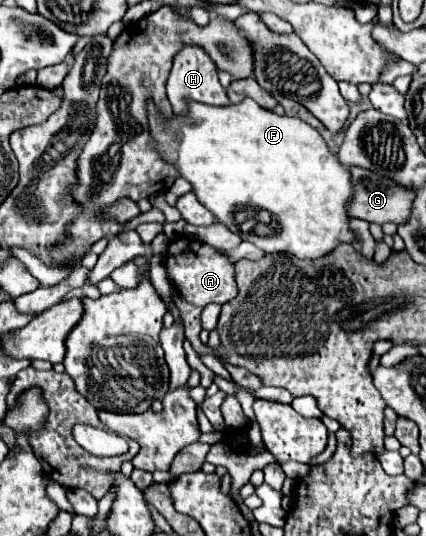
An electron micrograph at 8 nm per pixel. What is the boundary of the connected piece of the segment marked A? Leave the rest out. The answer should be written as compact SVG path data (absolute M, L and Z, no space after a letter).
M178 237L168 245L168 261L166 261L166 269L168 269L168 279L172 281L172 285L182 293L182 297L198 307L206 307L210 303L226 303L230 299L236 297L238 287L234 281L234 265L220 255L214 247L196 241L196 239L186 239L186 237Z

